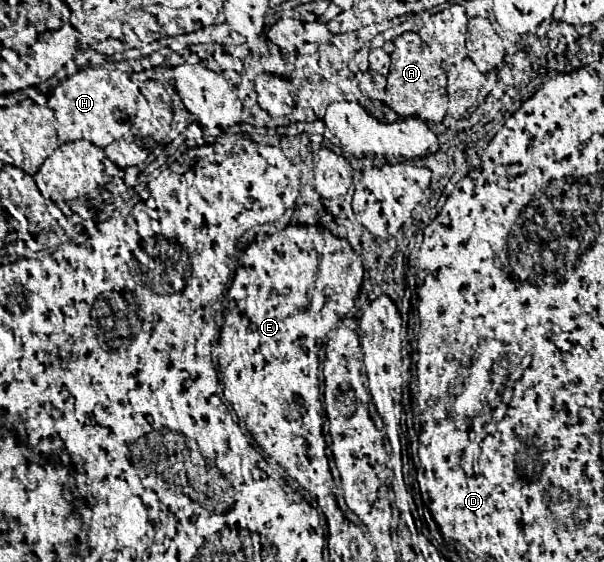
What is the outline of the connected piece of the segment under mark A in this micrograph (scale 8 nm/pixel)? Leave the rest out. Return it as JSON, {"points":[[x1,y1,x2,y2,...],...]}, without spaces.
{"points":[[403,33,393,41,395,49,389,55,389,77,383,95,383,103,397,115,419,117,421,121,441,123,447,113,447,75,441,65,429,57,429,49,423,45,417,33]]}

